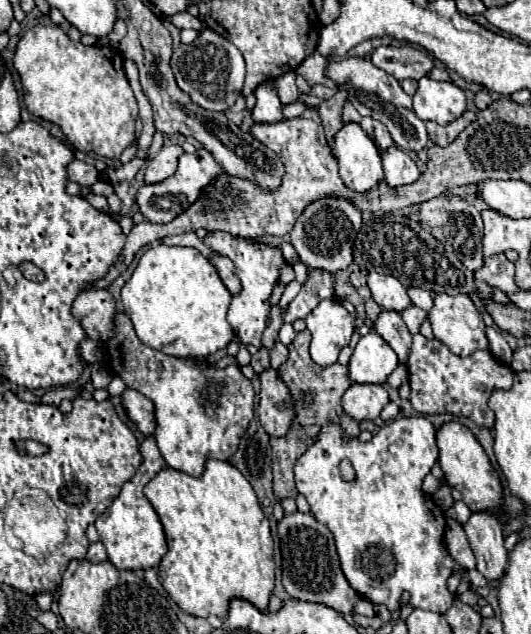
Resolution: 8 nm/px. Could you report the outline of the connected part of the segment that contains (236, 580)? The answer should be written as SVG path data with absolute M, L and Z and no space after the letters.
M207 459L199 477L167 467L145 485L143 493L163 523L169 547L159 563L159 581L185 613L195 617L225 617L233 597L243 597L261 611L267 611L275 581L273 537L269 533L269 519L263 515L251 483L239 473L239 469L229 461L219 459Z

